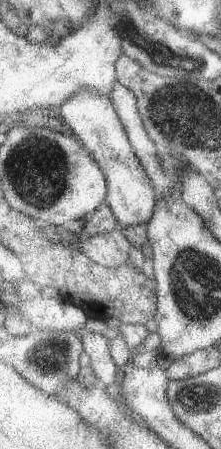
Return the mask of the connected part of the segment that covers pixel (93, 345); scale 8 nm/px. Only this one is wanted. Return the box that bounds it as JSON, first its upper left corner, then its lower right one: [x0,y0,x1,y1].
[74,329,120,388]

